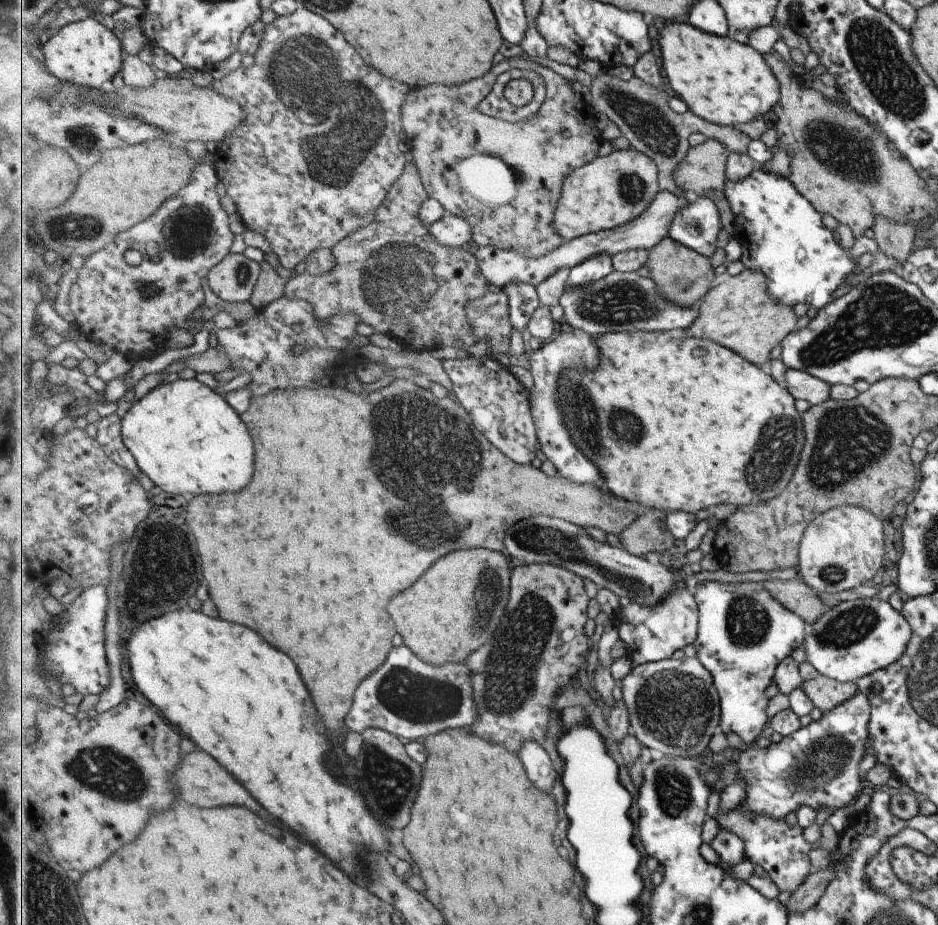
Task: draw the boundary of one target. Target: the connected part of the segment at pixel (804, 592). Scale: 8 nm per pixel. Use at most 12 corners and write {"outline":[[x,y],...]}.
{"outline":[[765,580],[763,586],[805,623],[827,607],[799,580]]}

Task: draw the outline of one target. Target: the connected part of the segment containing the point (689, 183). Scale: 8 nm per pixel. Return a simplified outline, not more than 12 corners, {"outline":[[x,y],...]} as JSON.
{"outline":[[710,138],[675,171],[686,192],[710,198],[733,231],[726,195],[728,146]]}

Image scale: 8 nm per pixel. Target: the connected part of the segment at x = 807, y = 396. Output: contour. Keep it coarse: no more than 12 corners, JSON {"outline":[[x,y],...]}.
{"outline":[[785,368],[781,384],[809,405],[828,399],[829,385]]}

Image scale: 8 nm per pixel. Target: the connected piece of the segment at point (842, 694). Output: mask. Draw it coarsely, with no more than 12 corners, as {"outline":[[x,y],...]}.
{"outline":[[818,675],[800,688],[827,712],[855,694],[856,682]]}

